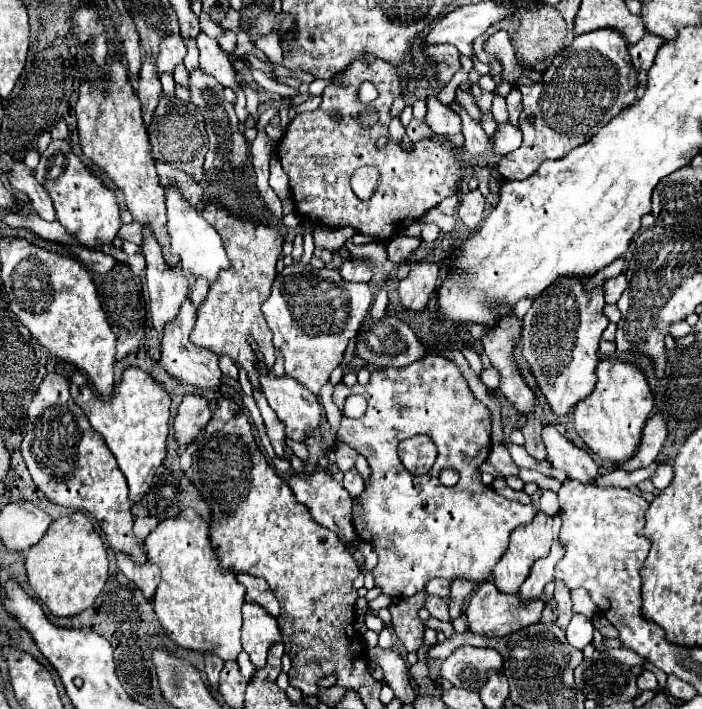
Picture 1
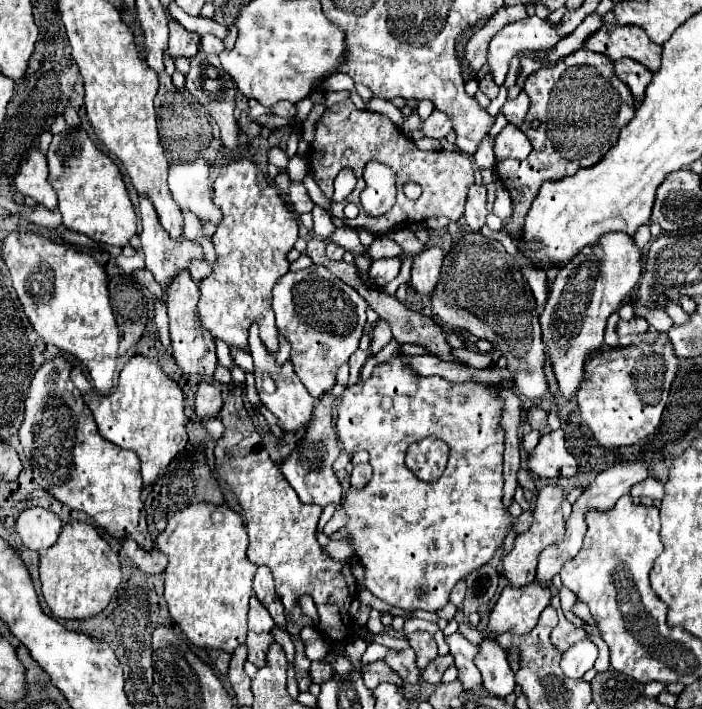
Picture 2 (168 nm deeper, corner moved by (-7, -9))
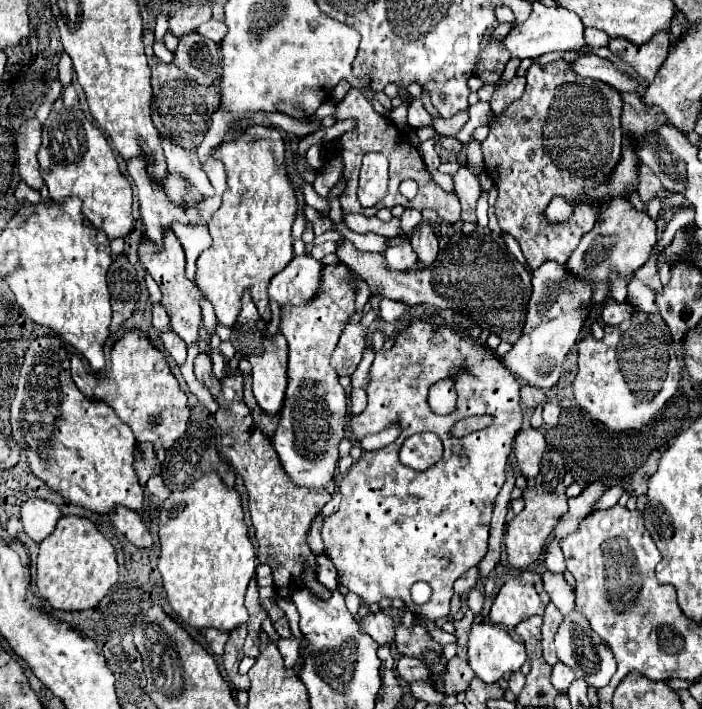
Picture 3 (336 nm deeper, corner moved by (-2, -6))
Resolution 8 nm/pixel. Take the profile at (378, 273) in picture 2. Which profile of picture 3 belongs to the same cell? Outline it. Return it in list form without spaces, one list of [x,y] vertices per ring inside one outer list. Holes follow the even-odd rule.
[[[402,244],[402,246],[394,246],[394,248],[388,248],[384,252],[384,260],[388,264],[388,268],[392,270],[398,270],[398,272],[404,272],[404,270],[410,270],[416,266],[416,254],[412,250],[410,244]]]

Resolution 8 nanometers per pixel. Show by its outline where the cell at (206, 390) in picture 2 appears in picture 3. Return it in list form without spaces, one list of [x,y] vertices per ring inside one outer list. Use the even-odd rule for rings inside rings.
[[[198,354],[196,362],[194,362],[194,374],[212,392],[212,396],[216,398],[218,392],[220,392],[220,380],[212,372],[212,360],[210,360],[208,354]]]

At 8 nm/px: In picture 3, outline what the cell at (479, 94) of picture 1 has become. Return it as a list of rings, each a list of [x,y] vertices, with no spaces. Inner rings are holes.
[[[488,36],[482,44],[482,54],[480,60],[476,64],[476,76],[484,82],[484,84],[496,84],[500,74],[504,72],[504,66],[508,62],[508,52],[502,48],[500,42],[490,42]]]

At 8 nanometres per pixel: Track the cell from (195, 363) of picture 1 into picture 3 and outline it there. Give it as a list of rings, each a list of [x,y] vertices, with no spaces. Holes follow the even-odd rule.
[[[168,230],[164,236],[164,246],[162,248],[152,248],[152,244],[148,244],[148,240],[142,238],[140,244],[140,262],[144,264],[146,272],[158,282],[160,292],[162,292],[162,306],[166,308],[168,316],[170,316],[170,328],[186,342],[186,346],[196,346],[200,342],[200,326],[202,326],[202,308],[200,308],[200,300],[202,294],[196,288],[194,282],[190,282],[184,274],[184,250],[178,242],[178,238]]]

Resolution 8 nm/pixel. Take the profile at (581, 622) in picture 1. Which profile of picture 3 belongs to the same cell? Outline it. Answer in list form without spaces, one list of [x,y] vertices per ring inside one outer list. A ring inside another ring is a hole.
[[[556,662],[554,668],[552,668],[552,684],[554,684],[554,688],[566,692],[572,682],[574,682],[572,670],[568,666],[564,666],[562,662]]]

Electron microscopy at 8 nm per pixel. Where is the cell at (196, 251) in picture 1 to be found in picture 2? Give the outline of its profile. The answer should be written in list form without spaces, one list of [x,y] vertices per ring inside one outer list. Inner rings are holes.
[[[203,157],[191,163],[171,165],[169,167],[169,189],[181,209],[193,211],[199,219],[219,223],[221,209],[213,203],[209,167],[211,163]]]

